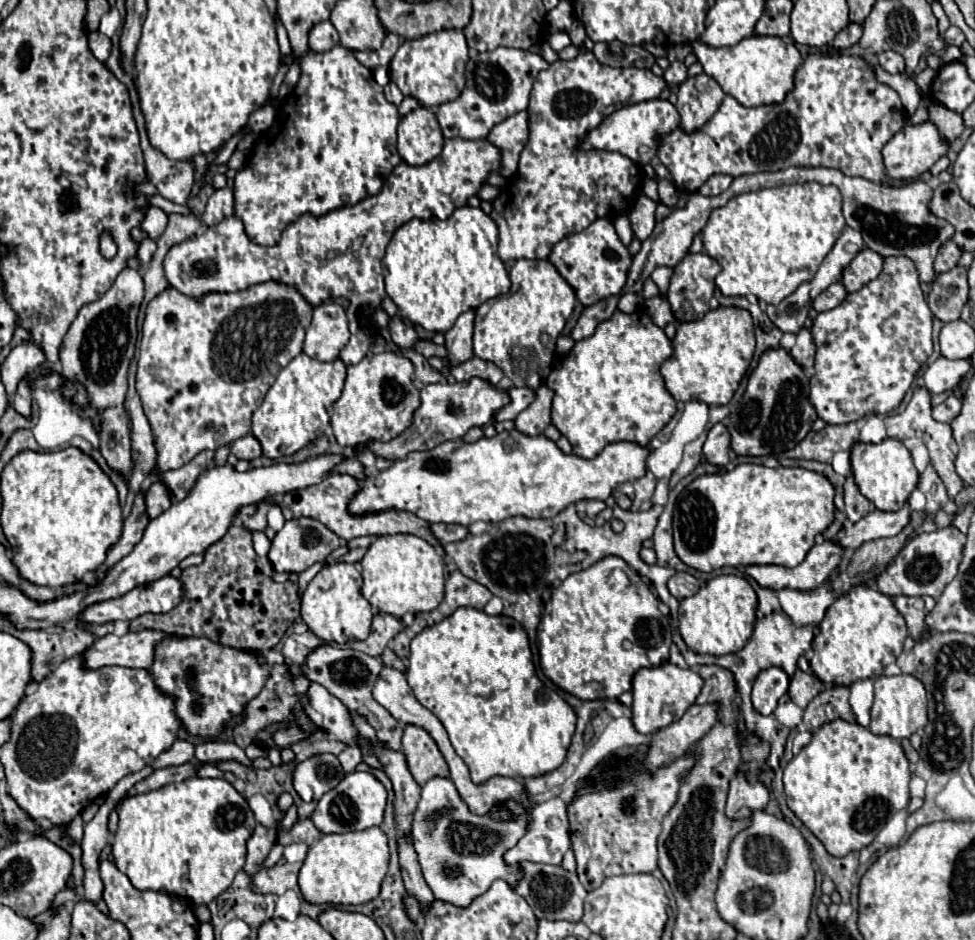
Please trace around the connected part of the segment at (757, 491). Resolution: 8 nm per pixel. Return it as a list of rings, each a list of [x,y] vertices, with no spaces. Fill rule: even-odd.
[[[739,464],[729,472],[699,476],[675,504],[675,552],[699,572],[723,566],[797,566],[815,544],[815,536],[833,522],[833,496],[835,488],[823,474],[799,467]]]

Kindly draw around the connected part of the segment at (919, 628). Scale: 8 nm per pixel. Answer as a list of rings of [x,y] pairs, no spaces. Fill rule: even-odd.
[[[897,596],[895,608],[903,614],[911,638],[919,638],[925,632],[925,614],[935,606],[931,596]]]

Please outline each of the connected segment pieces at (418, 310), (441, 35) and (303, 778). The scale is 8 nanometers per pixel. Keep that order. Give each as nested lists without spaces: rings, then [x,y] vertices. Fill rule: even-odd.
[[[463,206],[457,208],[447,220],[419,220],[413,218],[395,230],[387,254],[383,258],[385,268],[385,290],[387,296],[397,304],[399,316],[419,324],[429,332],[447,332],[459,314],[475,310],[483,302],[505,294],[511,288],[509,272],[497,256],[497,224],[481,210]]]
[[[441,30],[419,40],[405,40],[391,62],[391,80],[399,86],[403,96],[415,98],[425,108],[439,108],[445,102],[459,98],[465,88],[467,42],[461,30]]]
[[[319,754],[299,762],[293,770],[293,788],[305,800],[319,800],[343,778],[343,768],[333,754]]]

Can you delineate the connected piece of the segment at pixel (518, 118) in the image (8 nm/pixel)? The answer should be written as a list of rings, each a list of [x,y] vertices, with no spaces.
[[[527,112],[509,116],[505,122],[491,128],[487,140],[501,150],[501,168],[503,178],[511,178],[517,172],[517,158],[529,140],[529,116]]]

